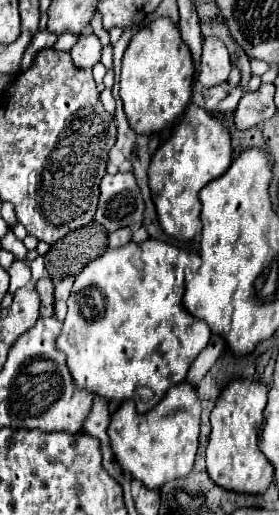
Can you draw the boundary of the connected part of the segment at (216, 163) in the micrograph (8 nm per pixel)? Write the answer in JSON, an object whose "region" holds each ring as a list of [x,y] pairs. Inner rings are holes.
{"region":[[[191,103],[181,121],[175,125],[171,137],[153,153],[149,165],[151,197],[157,207],[159,223],[167,235],[187,241],[201,231],[199,191],[209,181],[221,177],[229,169],[231,159],[233,149],[229,129],[221,119]]]}

